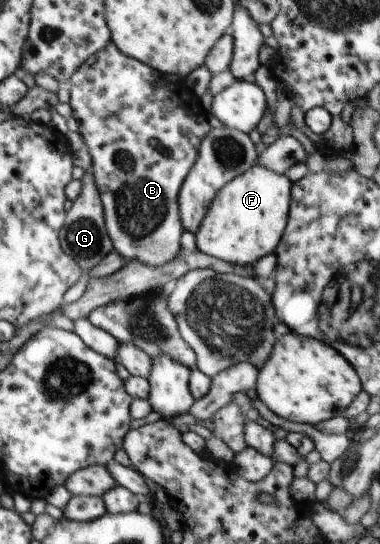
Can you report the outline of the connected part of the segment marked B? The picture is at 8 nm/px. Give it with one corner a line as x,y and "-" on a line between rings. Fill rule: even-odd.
112,40
101,51
95,52
90,59
86,59
69,79
70,84
73,84
71,90
69,90
69,104
73,110
72,116
77,120
79,132
83,136
85,144
88,146
88,152
91,154
93,177
99,188
103,204
103,217
105,218
107,233
113,242
114,250
122,255
124,265
130,261
137,260
153,267
159,267
160,265
174,260
181,252
180,236
185,230
181,223
178,195
186,175
196,162
202,139
211,131
212,127
208,123
210,113
202,107
200,97
185,84
172,84
167,78
167,75
162,74
159,70
153,69
151,66
140,62
138,59
126,56
123,52
120,52
120,49

